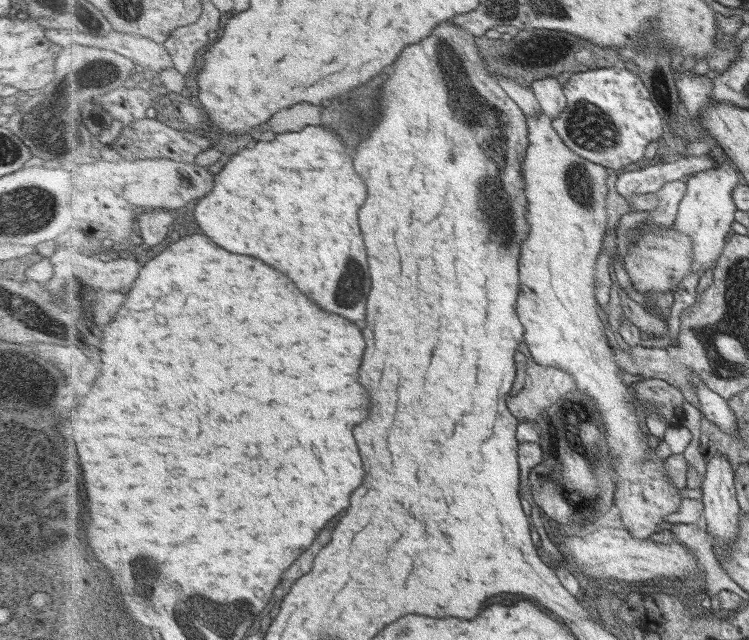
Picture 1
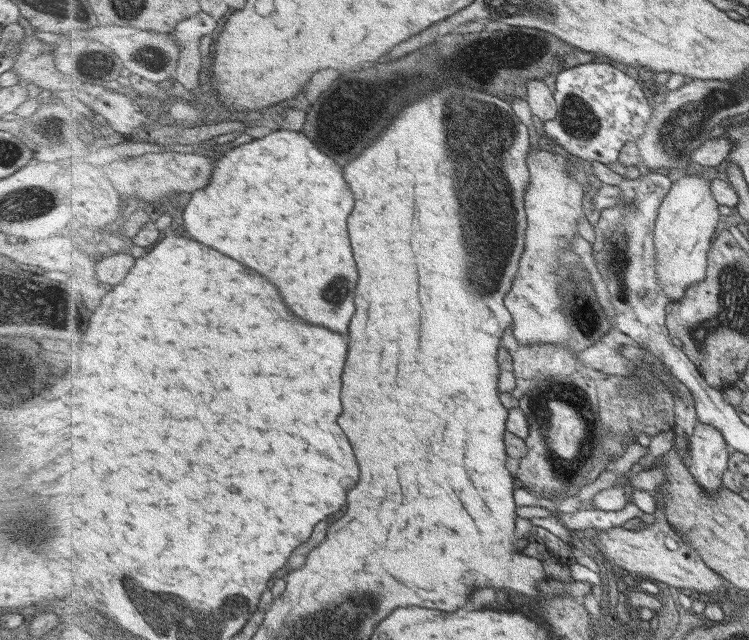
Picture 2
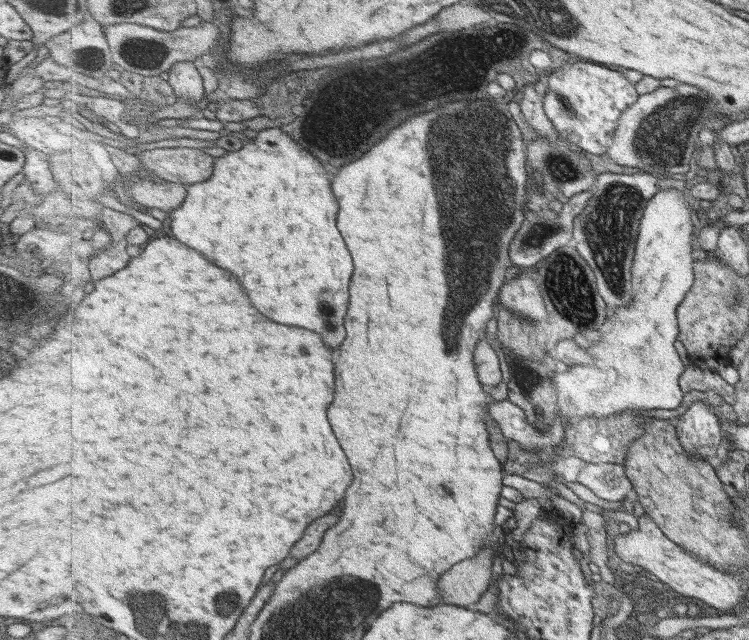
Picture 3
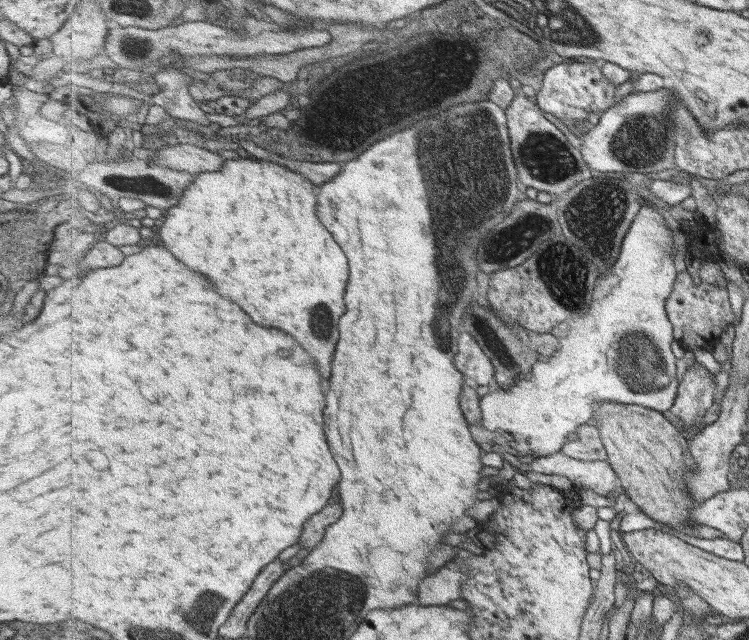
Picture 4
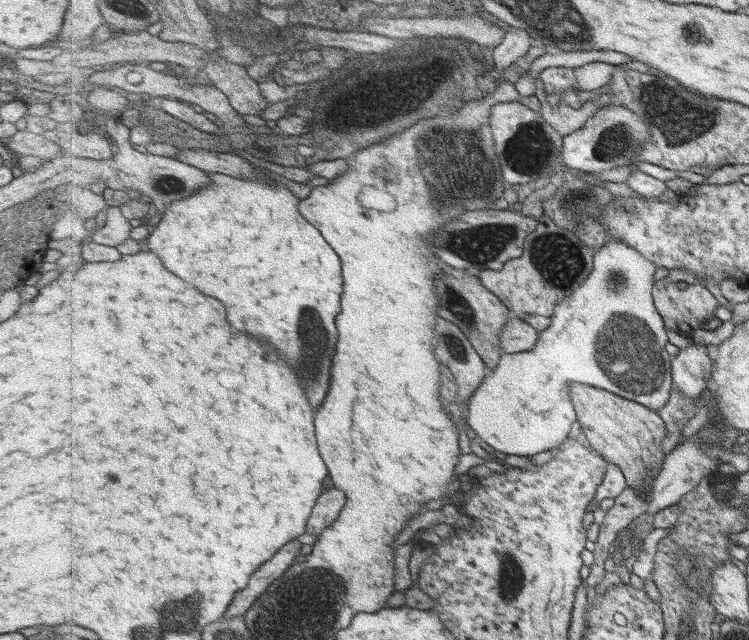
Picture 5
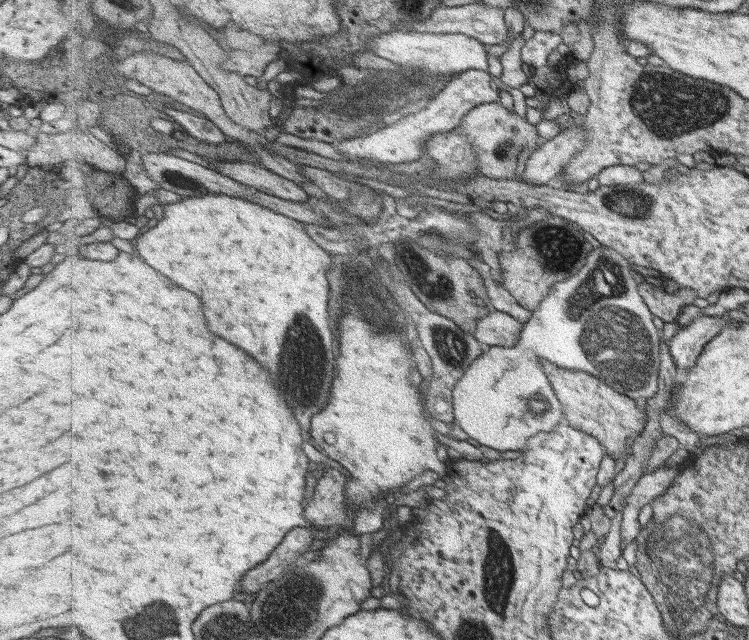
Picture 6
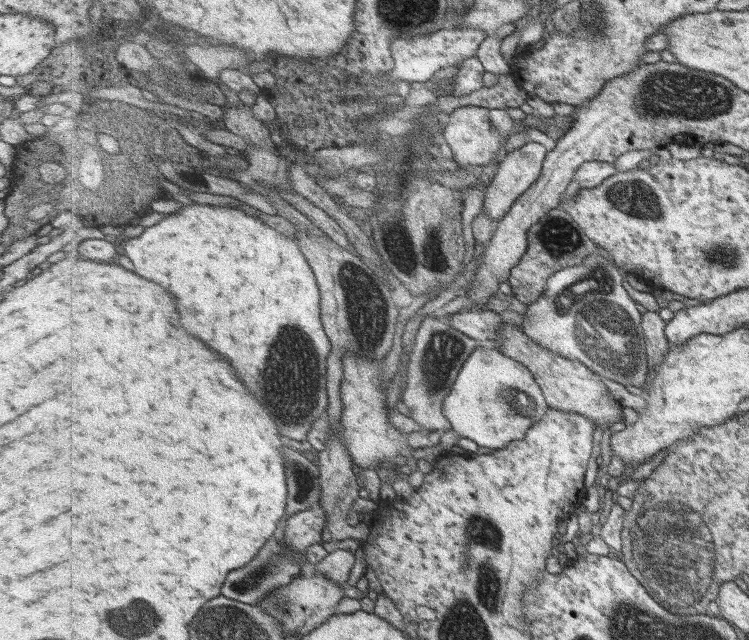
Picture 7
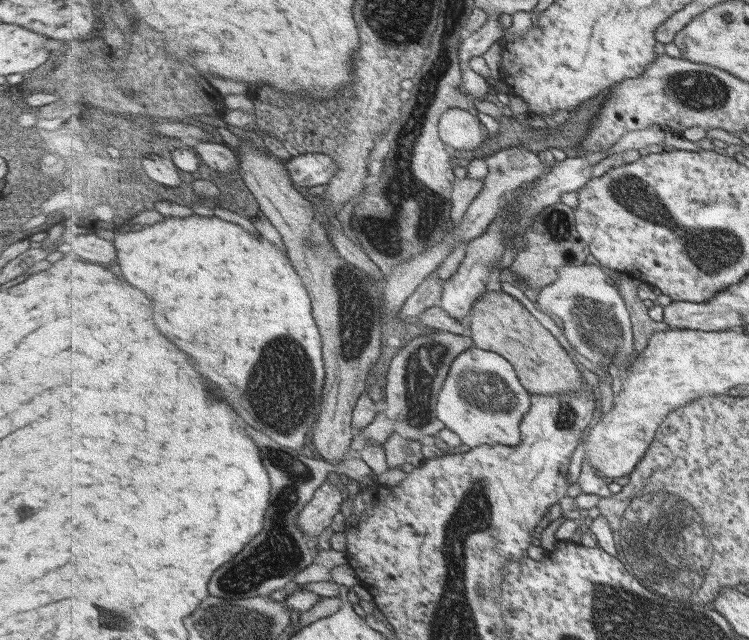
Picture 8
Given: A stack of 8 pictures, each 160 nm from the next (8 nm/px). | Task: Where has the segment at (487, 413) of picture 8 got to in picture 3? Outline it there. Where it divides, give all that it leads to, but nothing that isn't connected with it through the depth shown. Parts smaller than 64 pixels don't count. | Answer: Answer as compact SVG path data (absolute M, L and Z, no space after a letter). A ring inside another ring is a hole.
M675 188L664 189L649 201L641 219L633 263L634 300L616 310L608 308L605 328L609 330L601 333L599 341L587 348L593 358L592 365L557 367L553 381L558 387L560 414L546 430L529 424L523 408L513 402L502 400L491 405L491 417L501 425L509 441L517 441L530 451L550 450L564 442L564 426L571 420L607 417L623 410L677 410L683 404L679 378L687 366L681 362L675 342L680 334L679 305L686 300L686 294L696 281L693 219L697 217L696 210L700 210L697 201Z

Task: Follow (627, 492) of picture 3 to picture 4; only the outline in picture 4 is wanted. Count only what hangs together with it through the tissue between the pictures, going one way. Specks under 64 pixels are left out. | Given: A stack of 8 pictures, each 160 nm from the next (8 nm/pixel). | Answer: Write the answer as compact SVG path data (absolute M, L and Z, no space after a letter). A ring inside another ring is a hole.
M561 451L536 458L529 466L535 473L566 477L574 485L579 484L590 489L603 499L622 484L609 461L582 461L571 458Z

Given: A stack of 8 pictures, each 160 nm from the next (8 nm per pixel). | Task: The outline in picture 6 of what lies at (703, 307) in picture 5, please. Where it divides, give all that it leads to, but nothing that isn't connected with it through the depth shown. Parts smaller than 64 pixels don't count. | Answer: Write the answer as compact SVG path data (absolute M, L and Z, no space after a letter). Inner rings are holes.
M647 282L640 286L640 293L647 306L654 310L655 316L664 322L676 322L675 318L683 312L683 308L695 304L695 300L700 297L696 290L689 287L683 287L677 293L669 294L668 290Z

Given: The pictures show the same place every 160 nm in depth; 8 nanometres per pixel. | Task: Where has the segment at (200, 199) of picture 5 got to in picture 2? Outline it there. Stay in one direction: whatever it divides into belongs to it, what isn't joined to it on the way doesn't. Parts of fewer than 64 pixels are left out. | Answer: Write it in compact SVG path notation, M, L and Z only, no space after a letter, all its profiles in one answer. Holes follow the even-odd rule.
M281 129L269 133L268 136L262 139L255 139L231 149L219 157L215 163L216 167L209 186L195 191L184 209L182 216L184 230L189 230L195 240L199 240L199 242L203 240L203 244L207 244L211 248L217 248L217 250L223 250L223 254L227 254L231 258L239 258L239 262L259 270L265 278L271 278L271 282L275 282L275 286L279 286L279 290L283 290L283 298L287 298L287 304L291 306L291 310L295 310L295 314L299 314L299 318L307 318L307 322L315 322L315 324L327 326L335 332L349 334L349 324L351 324L351 320L355 316L355 310L357 310L355 290L359 290L359 272L357 272L359 268L357 268L357 262L355 262L355 250L351 248L349 230L347 230L349 228L347 218L351 216L351 212L355 208L355 194L353 194L351 186L345 180L343 168L331 156L321 152L307 134L301 134L300 131Z

